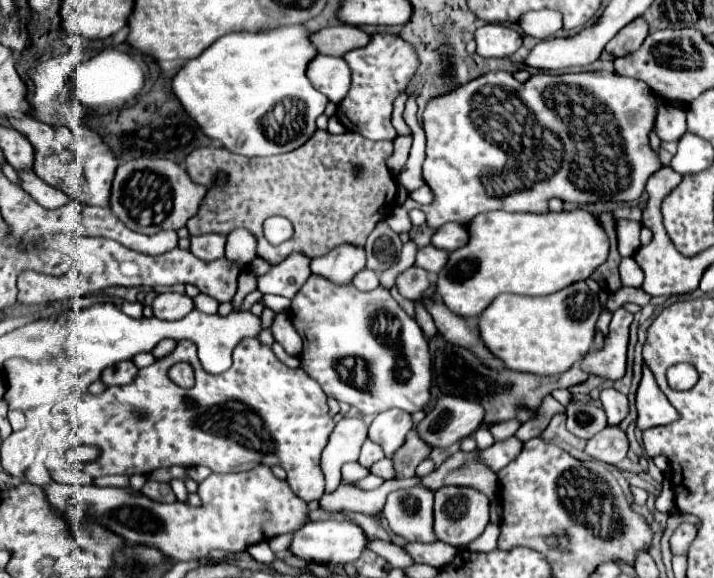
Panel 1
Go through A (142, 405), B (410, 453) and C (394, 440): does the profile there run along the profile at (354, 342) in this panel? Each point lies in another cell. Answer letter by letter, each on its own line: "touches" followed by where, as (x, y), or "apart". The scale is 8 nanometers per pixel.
A: touches (315, 380)
B: apart
C: touches (397, 408)

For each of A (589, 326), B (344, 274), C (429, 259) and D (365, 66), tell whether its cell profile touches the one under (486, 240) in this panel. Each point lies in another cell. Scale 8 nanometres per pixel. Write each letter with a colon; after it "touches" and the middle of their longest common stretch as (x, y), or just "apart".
A: touches (528, 295)
B: apart
C: touches (444, 264)
D: apart

